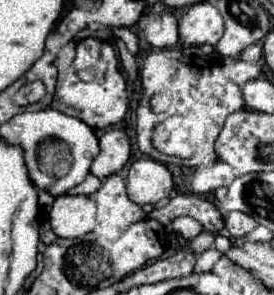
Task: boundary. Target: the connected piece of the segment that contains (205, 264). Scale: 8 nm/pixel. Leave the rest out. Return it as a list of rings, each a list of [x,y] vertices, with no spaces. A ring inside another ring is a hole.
[[[209,248],[209,250],[201,252],[201,254],[197,254],[197,262],[195,262],[193,272],[201,274],[201,272],[207,272],[207,270],[213,270],[213,266],[215,266],[215,262],[219,258],[223,258],[223,254],[217,248]]]

